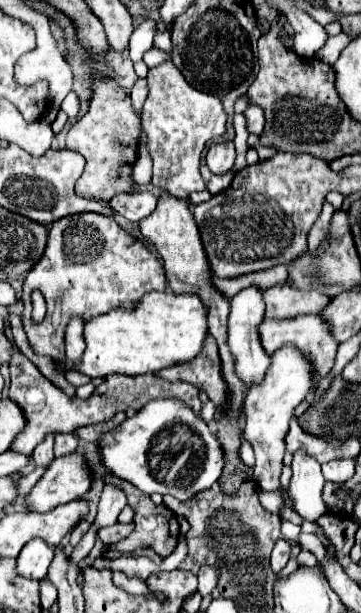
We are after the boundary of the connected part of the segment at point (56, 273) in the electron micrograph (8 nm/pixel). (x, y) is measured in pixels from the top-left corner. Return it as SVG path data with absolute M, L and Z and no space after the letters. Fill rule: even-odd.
M80 213L80 215L68 215L62 217L58 221L54 221L48 229L48 243L46 249L40 257L40 261L28 271L26 279L24 279L24 293L22 293L22 301L24 301L24 315L22 315L22 325L24 331L28 335L30 347L34 349L36 355L46 355L52 357L54 361L62 363L64 361L64 331L66 325L70 323L72 317L80 317L84 323L88 323L90 319L104 315L106 311L112 311L116 307L126 307L126 309L134 309L136 303L150 291L164 291L168 285L166 281L166 273L162 267L160 257L148 249L142 241L134 239L132 235L128 235L112 215L104 215L104 213ZM32 289L40 289L44 293L44 299L48 303L48 311L46 317L40 325L34 325L30 321L30 313L32 313L32 301L30 301L30 293Z

